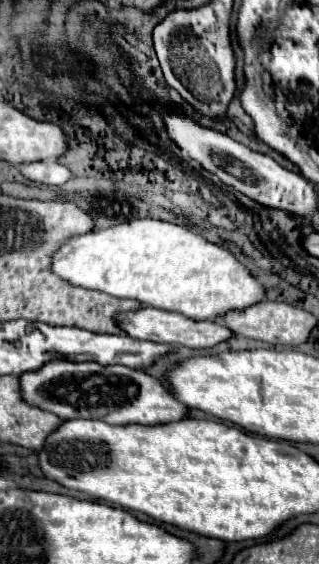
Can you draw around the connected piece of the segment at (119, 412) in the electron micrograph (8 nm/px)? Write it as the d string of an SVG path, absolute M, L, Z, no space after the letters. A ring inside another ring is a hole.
M51 359L37 371L19 375L21 397L27 405L55 413L59 419L101 419L111 425L159 425L185 417L185 407L175 403L175 397L163 383L139 369L123 365L99 365L93 361L75 363L67 359Z

